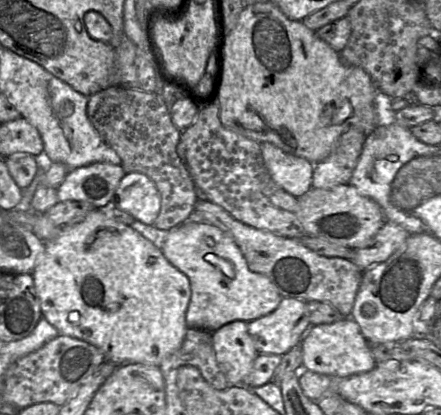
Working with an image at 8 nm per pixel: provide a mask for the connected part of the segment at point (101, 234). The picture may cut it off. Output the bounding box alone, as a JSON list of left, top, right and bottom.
[32,209,191,367]

